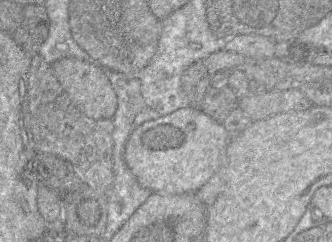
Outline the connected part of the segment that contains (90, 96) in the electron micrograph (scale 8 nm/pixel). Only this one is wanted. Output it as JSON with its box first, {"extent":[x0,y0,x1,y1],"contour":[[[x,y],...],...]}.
{"extent":[51,57,117,120],"contour":[[[71,57],[59,59],[51,65],[70,100],[85,116],[94,120],[113,118],[117,109],[117,95],[105,73],[105,68],[98,63],[89,63]]]}

